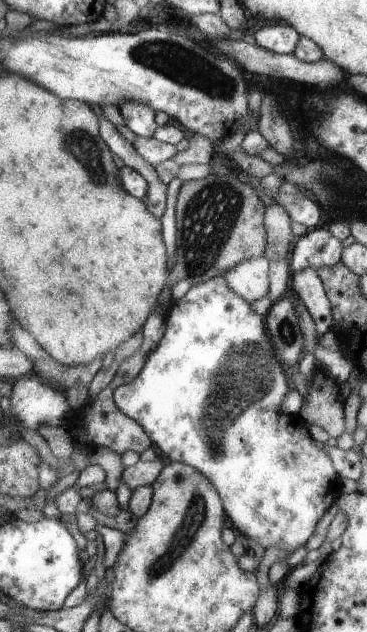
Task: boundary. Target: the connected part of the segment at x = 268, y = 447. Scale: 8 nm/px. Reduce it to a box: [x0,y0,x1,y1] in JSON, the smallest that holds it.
[116,276,341,552]

